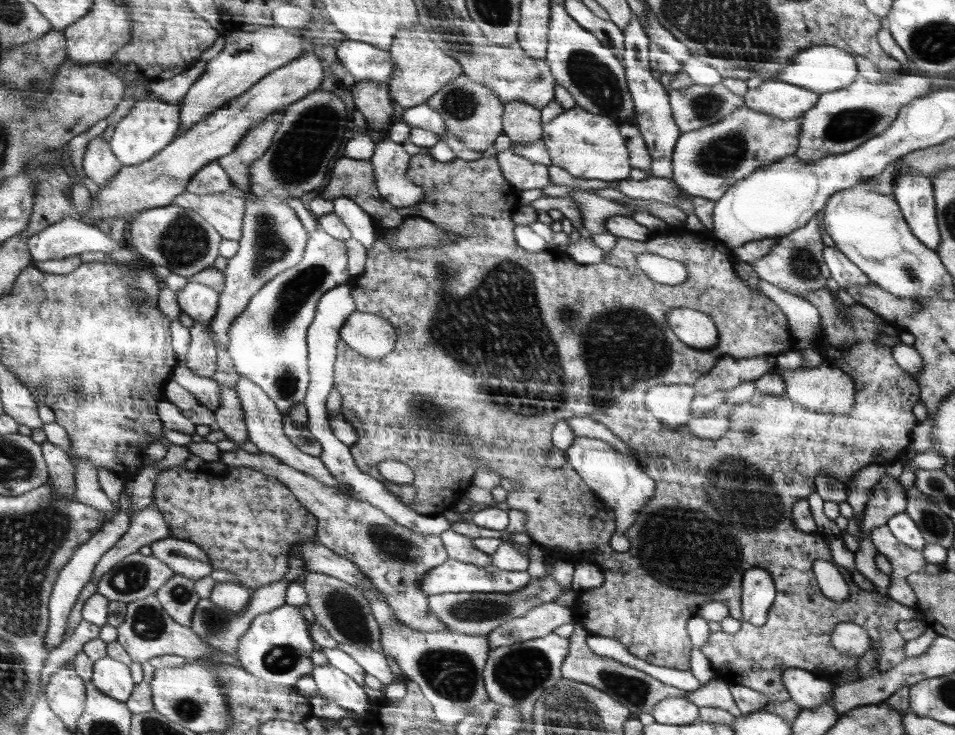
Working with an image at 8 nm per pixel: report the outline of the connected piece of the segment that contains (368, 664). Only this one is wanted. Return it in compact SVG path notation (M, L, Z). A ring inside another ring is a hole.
M338 642L336 649L346 652L350 658L356 660L356 664L364 670L367 674L375 676L377 680L380 680L384 686L394 681L404 681L404 678L393 675L388 662L386 662L386 656L382 651L374 651L366 648L366 646L356 645L344 645Z

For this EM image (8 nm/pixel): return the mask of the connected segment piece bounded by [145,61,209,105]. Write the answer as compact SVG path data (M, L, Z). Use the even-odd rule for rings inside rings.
M200 61L192 70L185 72L183 75L178 75L167 81L149 81L145 88L152 90L154 94L169 103L178 105L183 102L183 99L190 92L192 86L194 86L194 84L202 78L206 70L208 70L208 65L209 61Z

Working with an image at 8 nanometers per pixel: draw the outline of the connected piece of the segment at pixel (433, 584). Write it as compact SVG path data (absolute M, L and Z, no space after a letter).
M449 559L444 561L436 569L422 577L419 589L432 597L433 594L444 592L512 592L524 588L530 582L531 576L527 571L516 570L500 570L493 563L482 568L475 564L466 564L459 560Z

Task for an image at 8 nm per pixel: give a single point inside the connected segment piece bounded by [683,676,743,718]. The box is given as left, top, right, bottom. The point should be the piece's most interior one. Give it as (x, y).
(716, 693)

